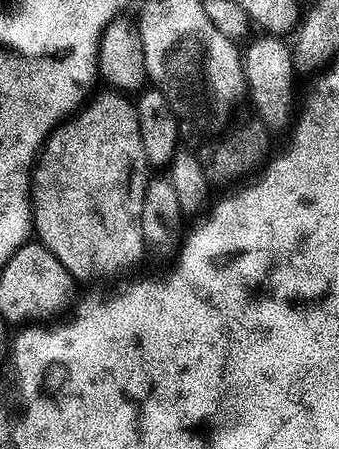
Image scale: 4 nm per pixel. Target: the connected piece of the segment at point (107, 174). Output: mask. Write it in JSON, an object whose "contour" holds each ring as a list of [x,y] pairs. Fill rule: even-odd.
{"contour":[[[118,92],[106,93],[96,93],[77,116],[56,126],[43,143],[31,180],[34,233],[38,241],[47,246],[49,252],[61,260],[61,264],[65,264],[71,277],[79,284],[95,282],[98,278],[115,278],[133,269],[139,257],[145,254],[141,236],[141,204],[145,204],[149,167],[145,160],[145,148],[141,148],[137,112],[130,97]]]}

